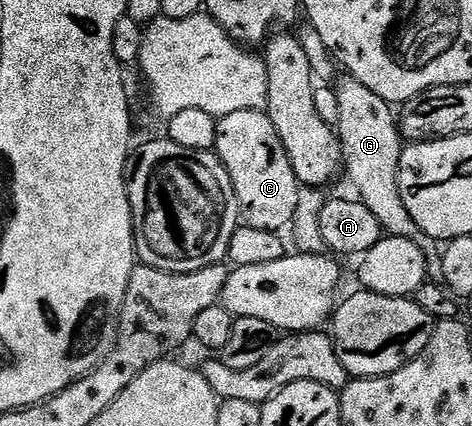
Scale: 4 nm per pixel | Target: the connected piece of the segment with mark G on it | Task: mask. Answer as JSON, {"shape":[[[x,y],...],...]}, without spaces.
{"shape":[[[348,76],[342,77],[342,79],[342,82],[338,81],[335,86],[339,100],[339,120],[335,133],[341,144],[343,174],[349,177],[349,182],[353,185],[354,192],[352,191],[352,193],[375,215],[375,220],[379,220],[382,231],[388,237],[411,240],[415,244],[419,244],[429,265],[429,278],[434,282],[444,283],[442,251],[439,249],[438,243],[434,239],[428,238],[417,227],[415,220],[411,220],[411,212],[407,212],[407,204],[403,204],[403,196],[399,196],[399,160],[403,149],[403,139],[401,131],[397,128],[397,114],[394,107],[390,103],[384,102],[379,96],[375,96],[375,92],[371,92],[371,88],[363,88],[363,84],[359,84],[359,80]]]}

